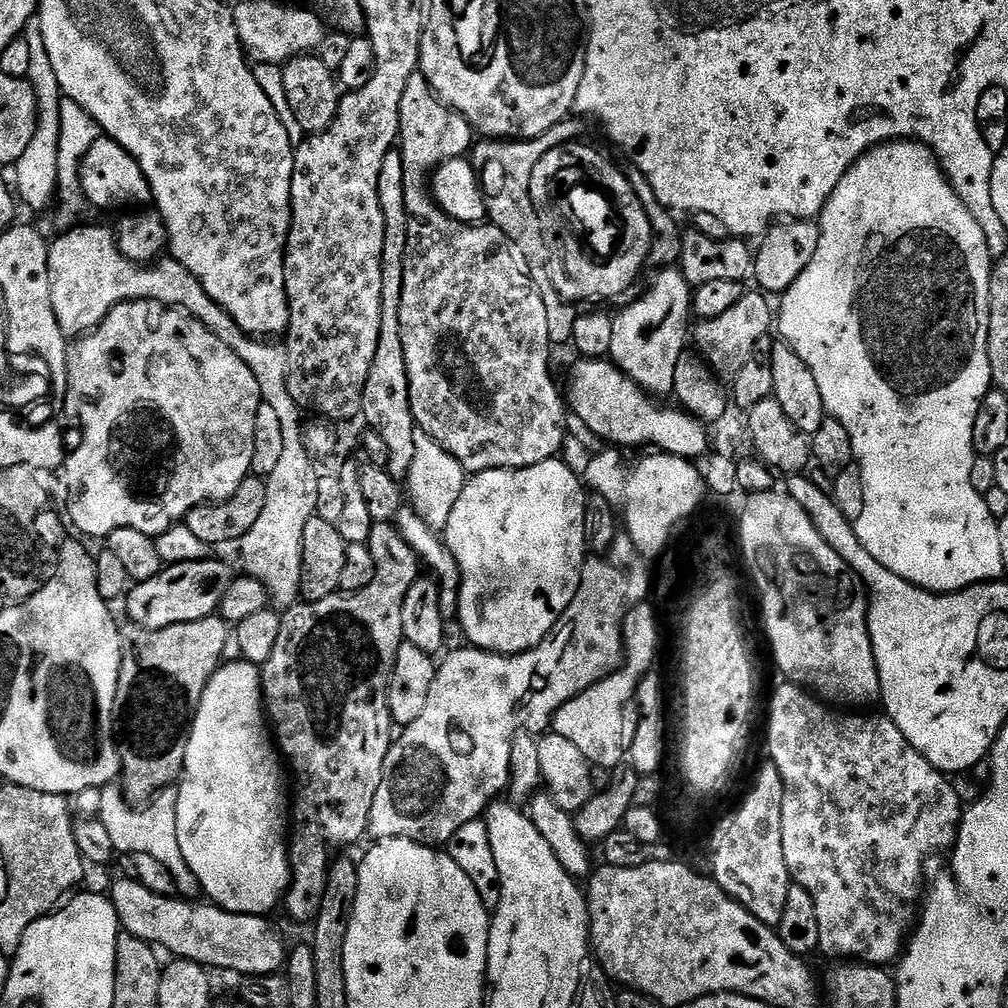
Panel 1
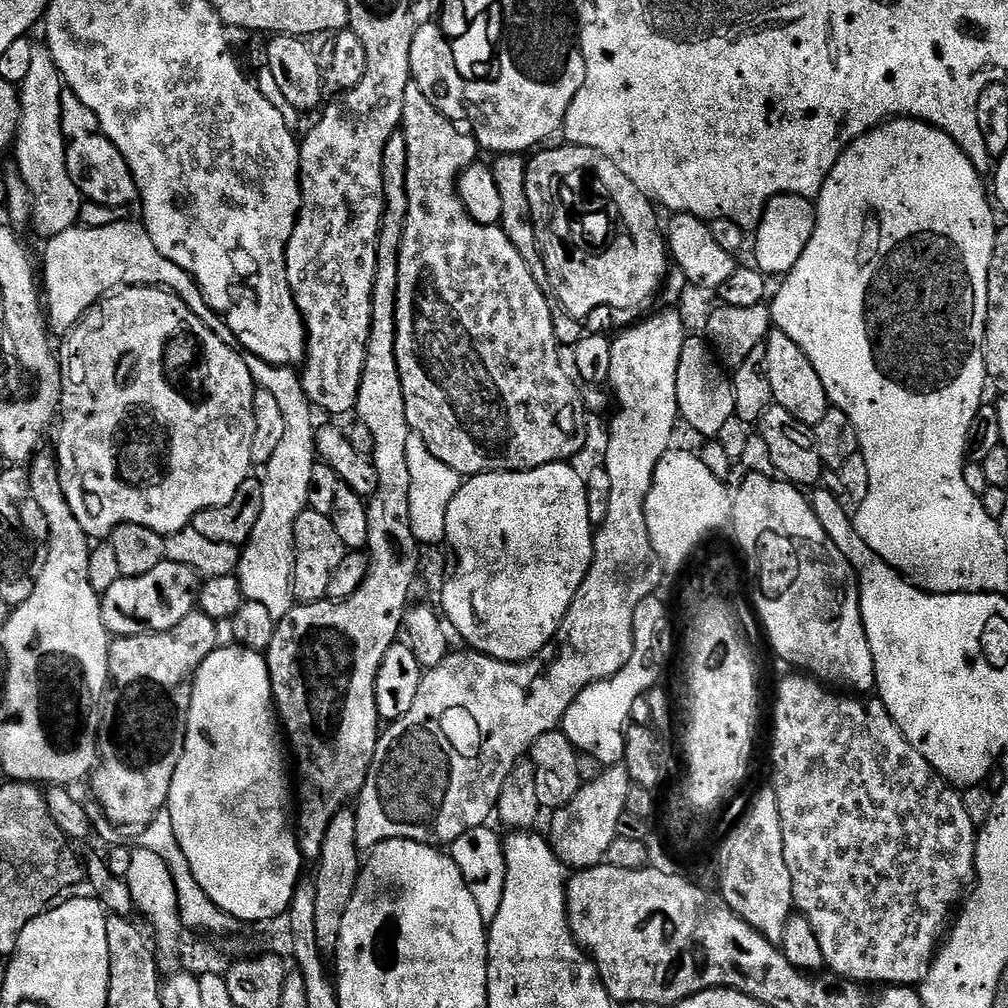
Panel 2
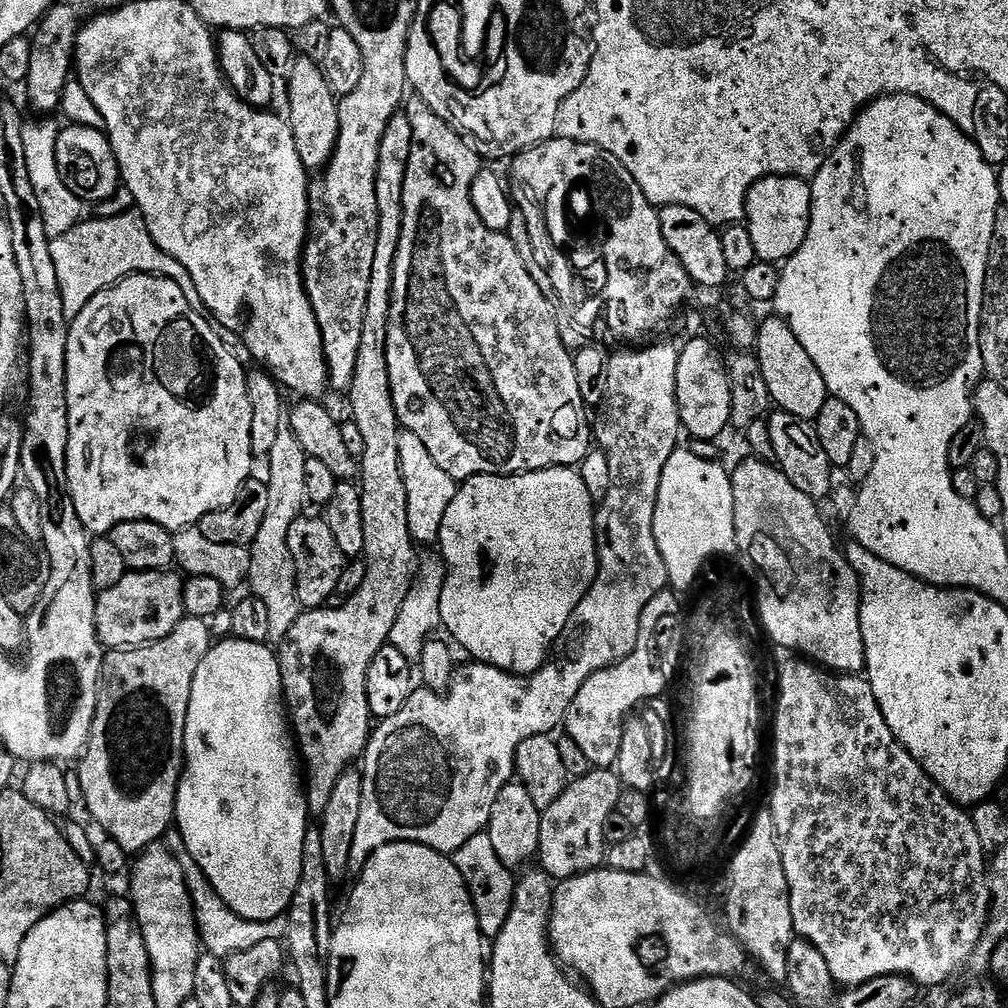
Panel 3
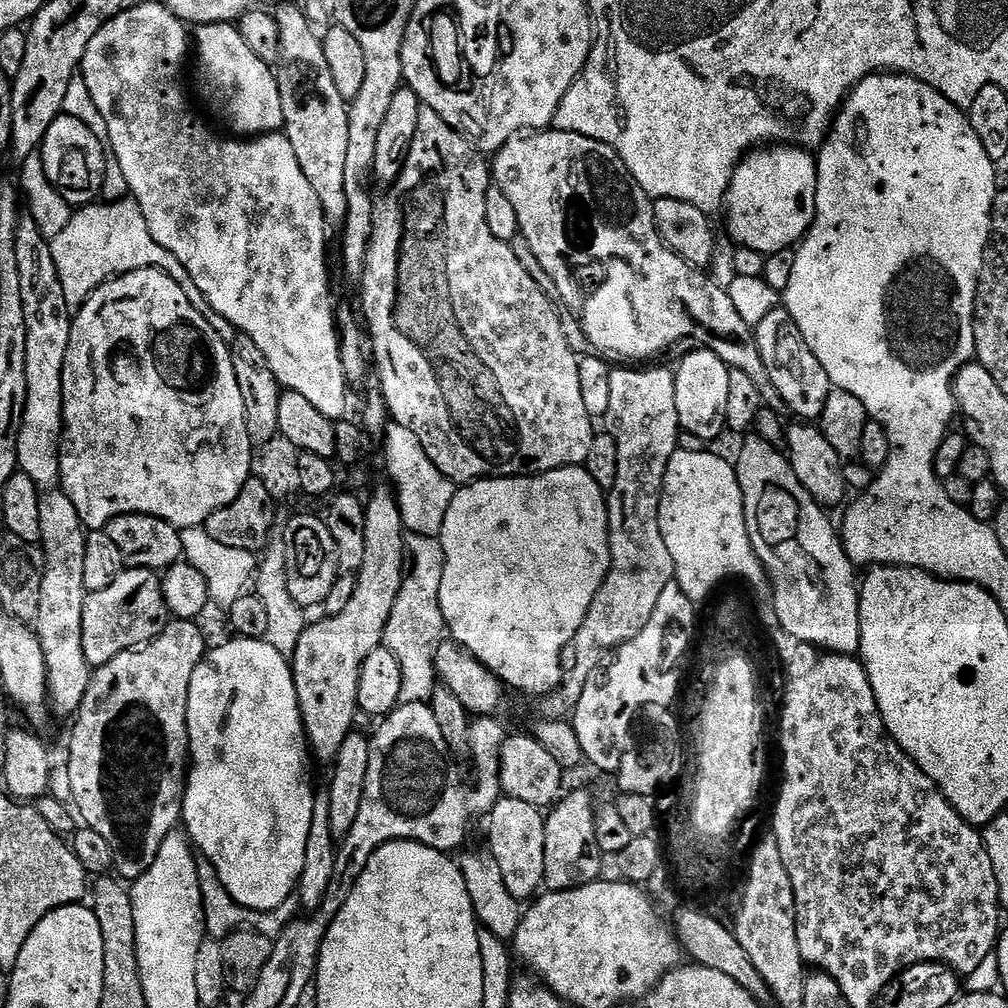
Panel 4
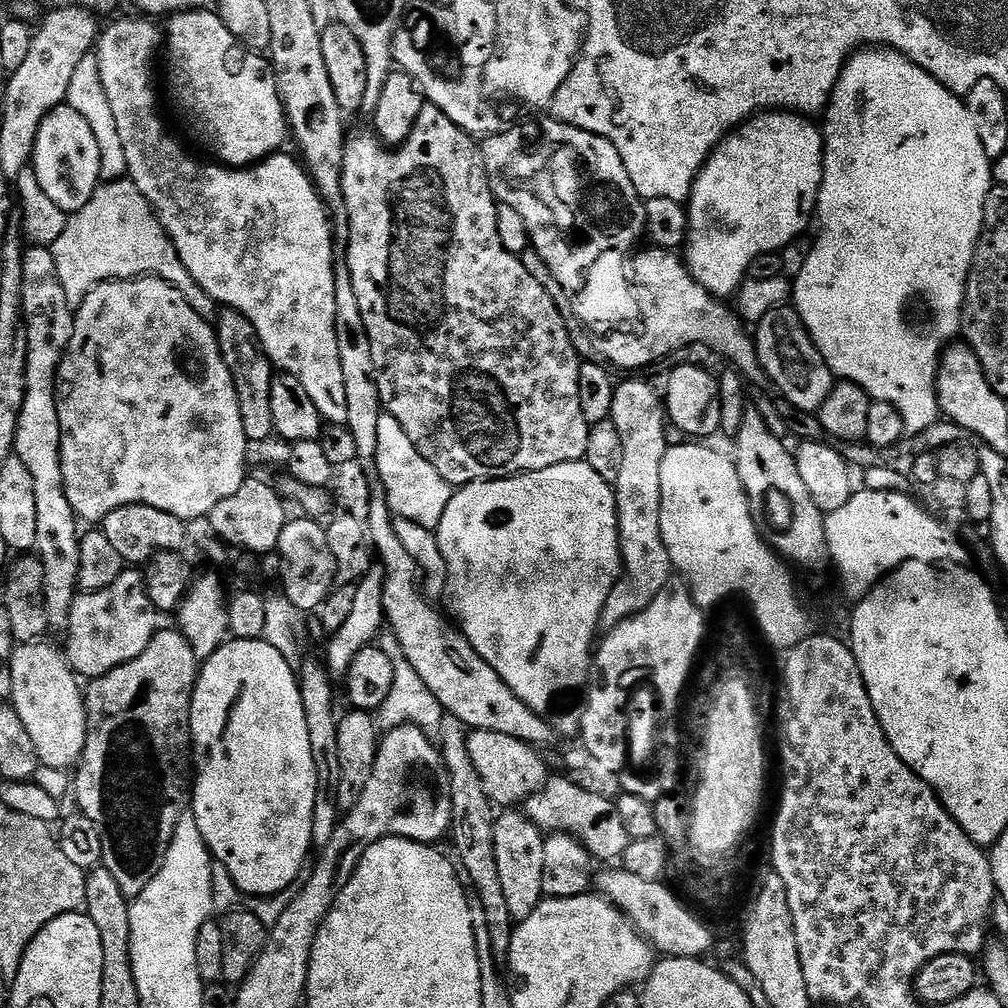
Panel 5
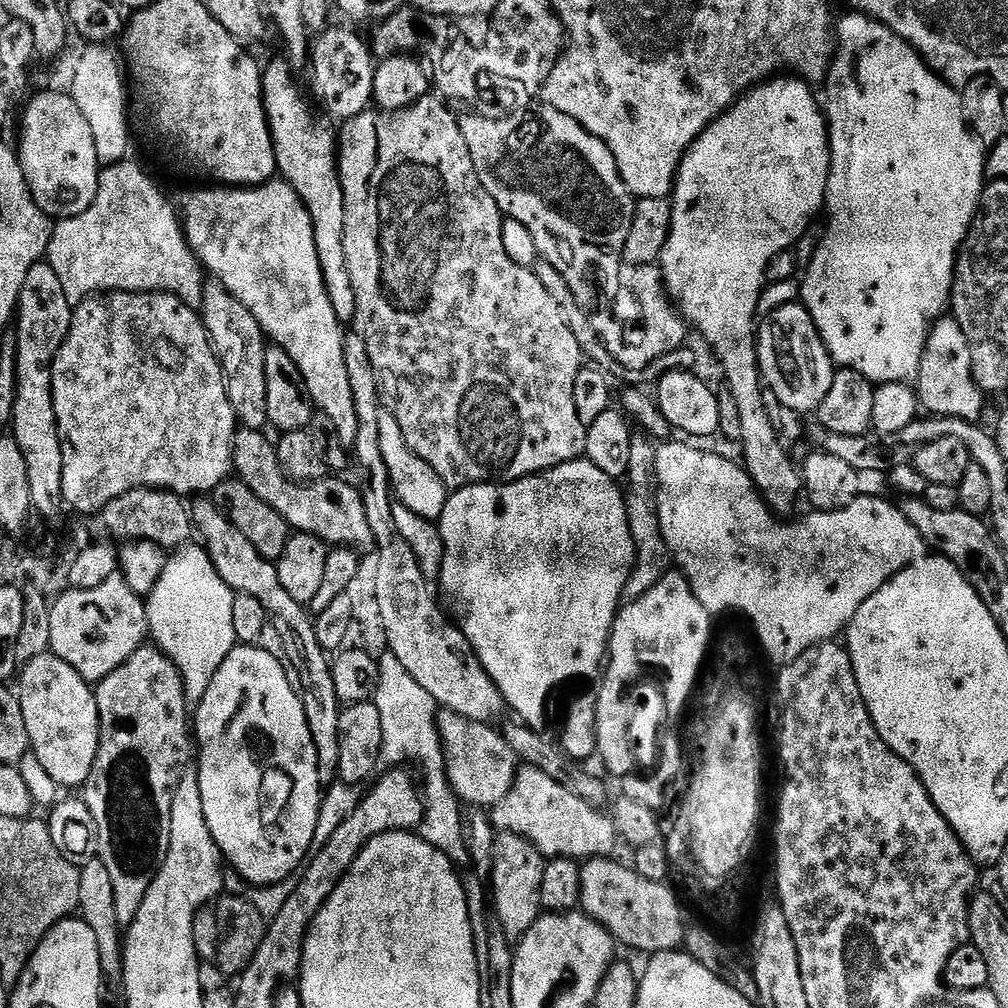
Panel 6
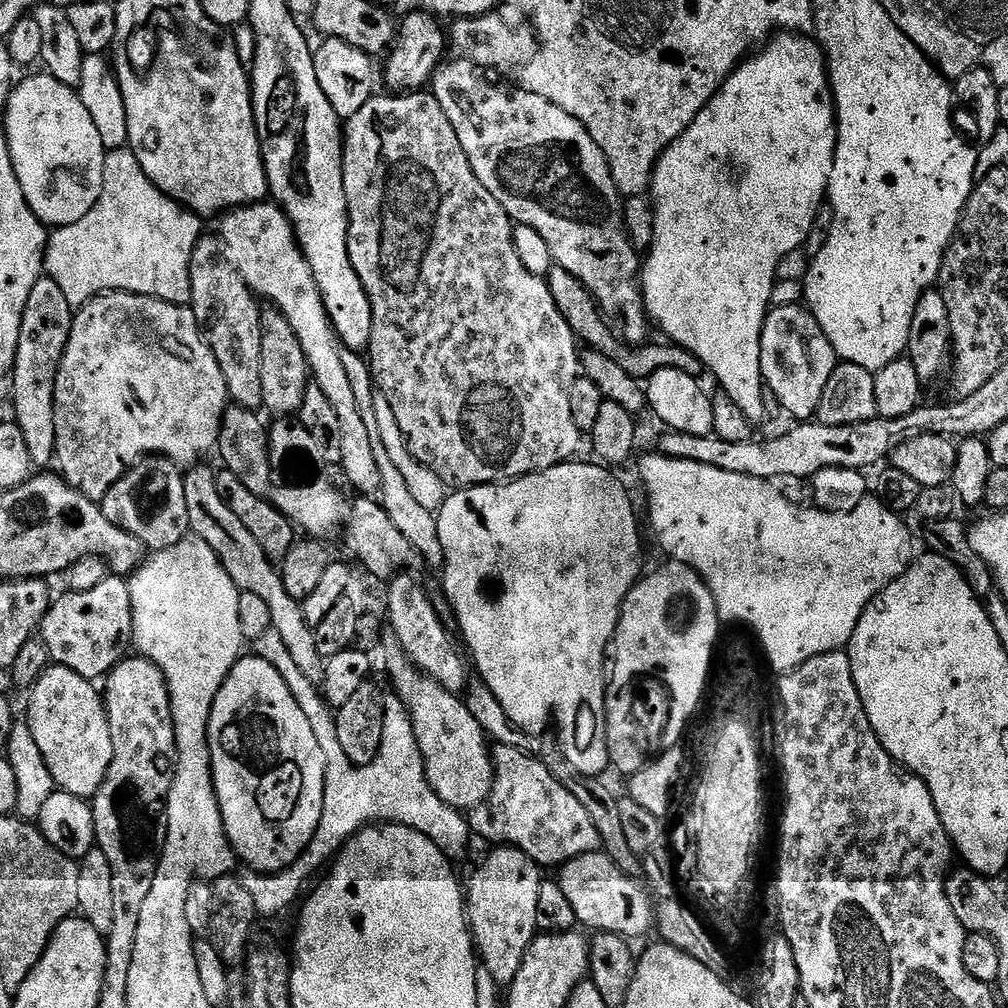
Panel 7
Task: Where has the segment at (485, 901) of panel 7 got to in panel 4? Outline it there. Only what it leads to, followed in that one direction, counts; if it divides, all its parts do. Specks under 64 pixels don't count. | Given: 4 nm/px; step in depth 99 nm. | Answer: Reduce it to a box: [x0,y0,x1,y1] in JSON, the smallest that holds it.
[486,795,545,902]

